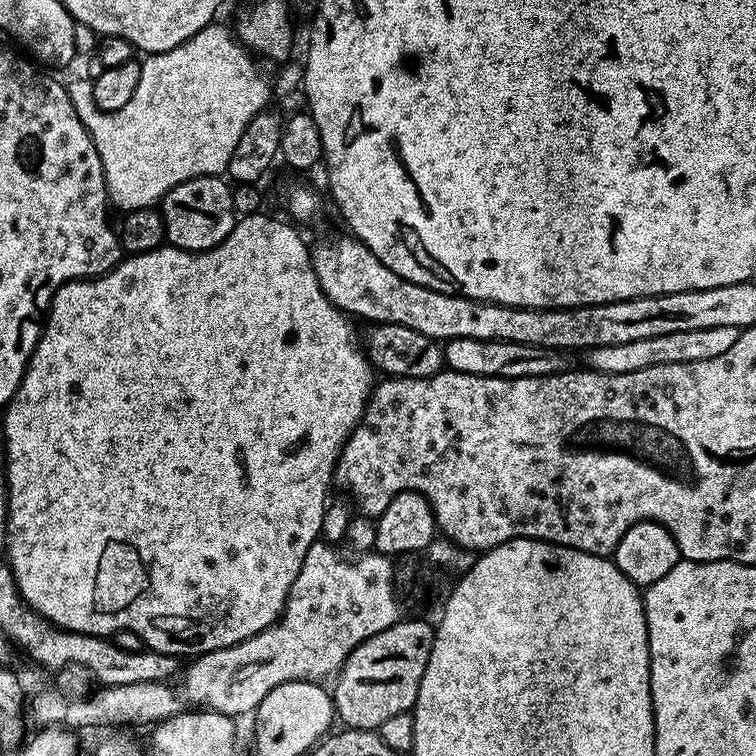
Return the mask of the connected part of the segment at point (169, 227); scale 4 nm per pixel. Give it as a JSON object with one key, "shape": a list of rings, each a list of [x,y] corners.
{"shape":[[[199,176],[174,186],[158,205],[164,219],[164,235],[173,248],[187,252],[205,252],[228,238],[238,219],[232,201],[232,188],[220,176]]]}

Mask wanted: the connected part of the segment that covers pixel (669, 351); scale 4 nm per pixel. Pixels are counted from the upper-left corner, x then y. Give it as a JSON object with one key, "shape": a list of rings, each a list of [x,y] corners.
{"shape":[[[714,326],[710,330],[686,330],[679,334],[661,334],[658,338],[642,338],[635,342],[622,342],[622,346],[598,346],[587,349],[587,367],[602,374],[634,374],[646,366],[666,366],[670,362],[702,362],[726,354],[738,342],[741,329],[734,326]]]}

